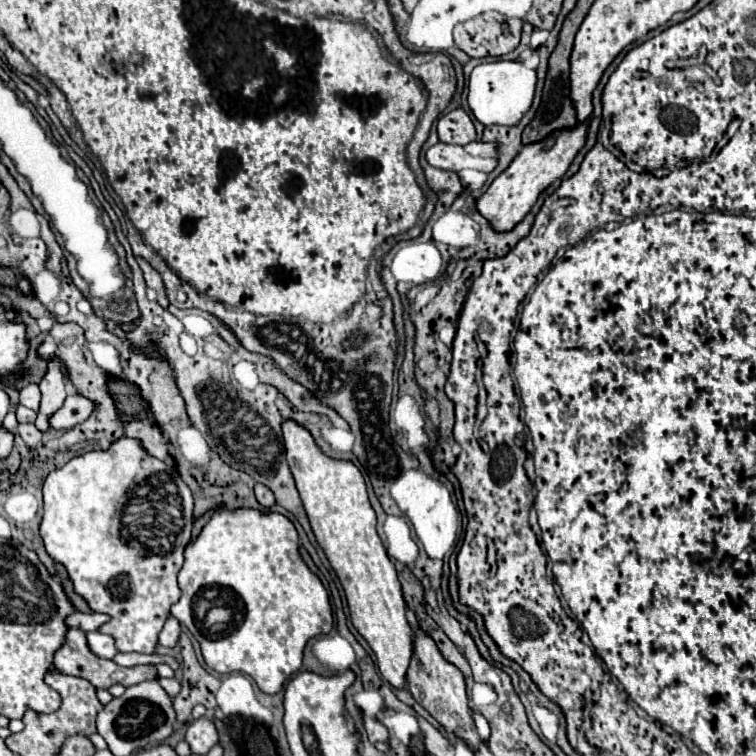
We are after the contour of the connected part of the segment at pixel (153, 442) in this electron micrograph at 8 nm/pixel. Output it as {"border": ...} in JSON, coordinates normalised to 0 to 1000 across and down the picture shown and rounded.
{"border":[[[172,557],[167,562],[167,575],[169,578],[177,578],[177,581],[185,581],[190,594],[204,602],[206,607],[212,610],[222,610],[228,607],[225,602],[225,594],[228,589],[222,583],[217,583],[212,567],[204,562],[204,560],[193,560],[193,557]]]}

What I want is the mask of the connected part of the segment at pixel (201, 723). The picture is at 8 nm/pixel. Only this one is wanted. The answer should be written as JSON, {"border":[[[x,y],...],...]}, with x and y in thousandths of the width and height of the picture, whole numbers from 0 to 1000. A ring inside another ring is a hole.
{"border":[[[280,948],[259,951],[246,967],[246,980],[251,983],[251,991],[257,999],[272,999],[278,988],[288,983],[288,967]]]}

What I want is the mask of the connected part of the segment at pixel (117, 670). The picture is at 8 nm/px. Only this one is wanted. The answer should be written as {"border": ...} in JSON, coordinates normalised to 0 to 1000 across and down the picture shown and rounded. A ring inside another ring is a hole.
{"border":[[[90,832],[87,840],[87,851],[74,861],[71,866],[71,877],[69,882],[79,890],[87,893],[101,893],[101,896],[111,896],[116,898],[127,911],[143,911],[151,903],[161,903],[164,909],[172,909],[177,903],[188,903],[193,898],[209,898],[206,882],[204,880],[180,880],[180,882],[161,882],[153,880],[148,872],[132,872],[127,869],[119,858],[116,858],[116,848],[114,848],[114,837],[106,832]]]}

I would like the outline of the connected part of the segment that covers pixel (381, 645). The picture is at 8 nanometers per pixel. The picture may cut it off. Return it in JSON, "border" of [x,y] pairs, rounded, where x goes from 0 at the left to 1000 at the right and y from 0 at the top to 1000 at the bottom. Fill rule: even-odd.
{"border":[[[378,554],[373,575],[378,610],[392,634],[418,716],[455,776],[463,821],[495,861],[505,896],[519,909],[534,909],[534,893],[545,869],[545,832],[537,821],[537,798],[521,745],[513,739],[497,705],[497,679],[489,668],[481,631],[466,610],[429,602],[410,570],[397,560]]]}

